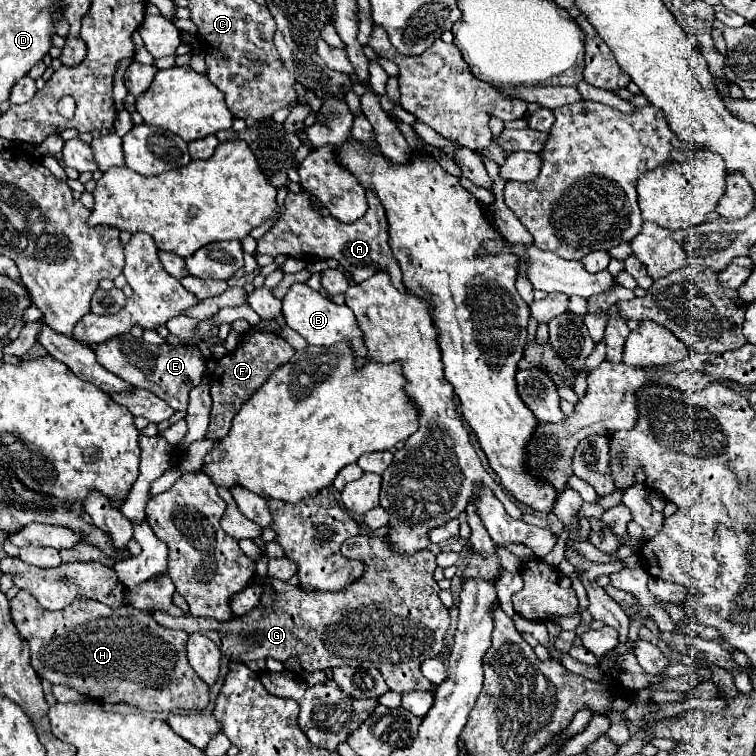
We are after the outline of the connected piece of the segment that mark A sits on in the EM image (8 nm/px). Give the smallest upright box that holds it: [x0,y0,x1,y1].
[258,191,404,291]

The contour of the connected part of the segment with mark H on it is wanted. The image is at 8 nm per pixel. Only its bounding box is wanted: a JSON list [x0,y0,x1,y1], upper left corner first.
[10,589,208,713]

